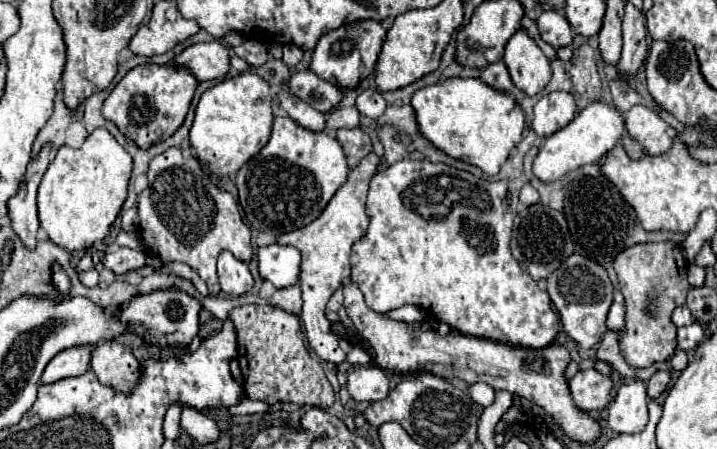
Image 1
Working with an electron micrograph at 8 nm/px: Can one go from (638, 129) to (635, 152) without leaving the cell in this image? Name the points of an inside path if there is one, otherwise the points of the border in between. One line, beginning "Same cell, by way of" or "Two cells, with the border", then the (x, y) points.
Two cells, with the border (626, 136), (632, 137), (641, 145), (645, 156)

